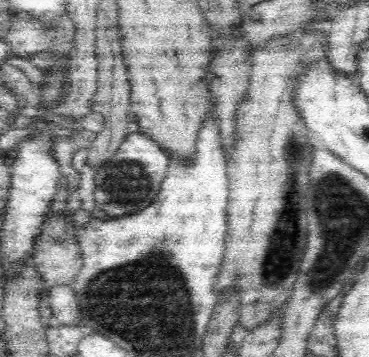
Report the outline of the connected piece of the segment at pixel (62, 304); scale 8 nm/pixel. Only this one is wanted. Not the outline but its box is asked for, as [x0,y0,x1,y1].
[46,286,81,326]

